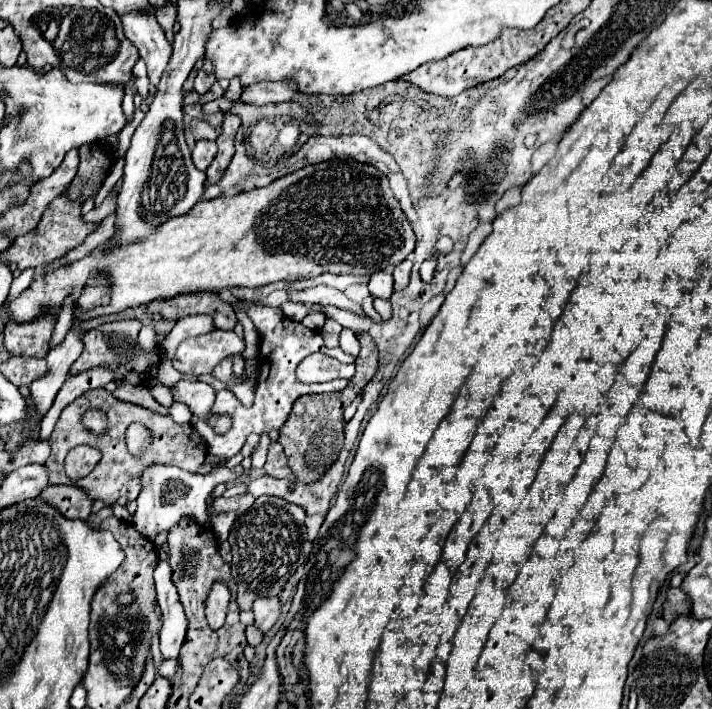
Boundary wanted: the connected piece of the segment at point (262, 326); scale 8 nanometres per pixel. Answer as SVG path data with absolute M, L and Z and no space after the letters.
M251 306L247 314L253 320L253 324L255 324L255 328L259 330L259 336L261 336L261 344L259 344L259 378L257 378L255 404L251 408L245 408L235 396L231 396L229 390L219 390L217 400L211 408L211 414L227 414L231 418L231 422L233 422L231 430L225 432L225 434L217 434L205 418L197 418L197 416L191 418L191 424L207 440L209 452L225 456L225 458L231 458L233 454L237 454L243 448L243 444L245 444L245 440L251 432L263 434L263 432L279 430L283 426L283 422L289 418L291 408L293 408L297 398L301 398L305 394L343 390L347 386L347 380L333 380L333 382L327 382L327 384L303 384L303 382L297 380L295 370L297 370L299 362L303 358L307 358L309 354L313 354L313 352L325 350L325 344L323 344L323 338L321 338L319 332L309 330L303 324L285 318L281 314L281 308Z

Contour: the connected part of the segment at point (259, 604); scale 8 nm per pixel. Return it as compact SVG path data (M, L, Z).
M277 596L257 598L253 602L253 612L255 612L255 626L259 626L259 630L263 632L269 632L281 614L281 602Z

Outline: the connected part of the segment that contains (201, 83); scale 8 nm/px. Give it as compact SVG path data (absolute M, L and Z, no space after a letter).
M205 60L205 66L199 70L199 74L195 78L195 92L205 94L213 86L213 82L215 82L215 76L211 74L211 64Z

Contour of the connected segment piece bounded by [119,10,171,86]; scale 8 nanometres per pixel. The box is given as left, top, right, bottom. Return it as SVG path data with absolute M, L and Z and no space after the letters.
M133 10L119 16L125 36L137 46L139 56L147 64L151 84L157 86L167 66L167 58L171 58L171 44L163 38L163 30L149 10Z

